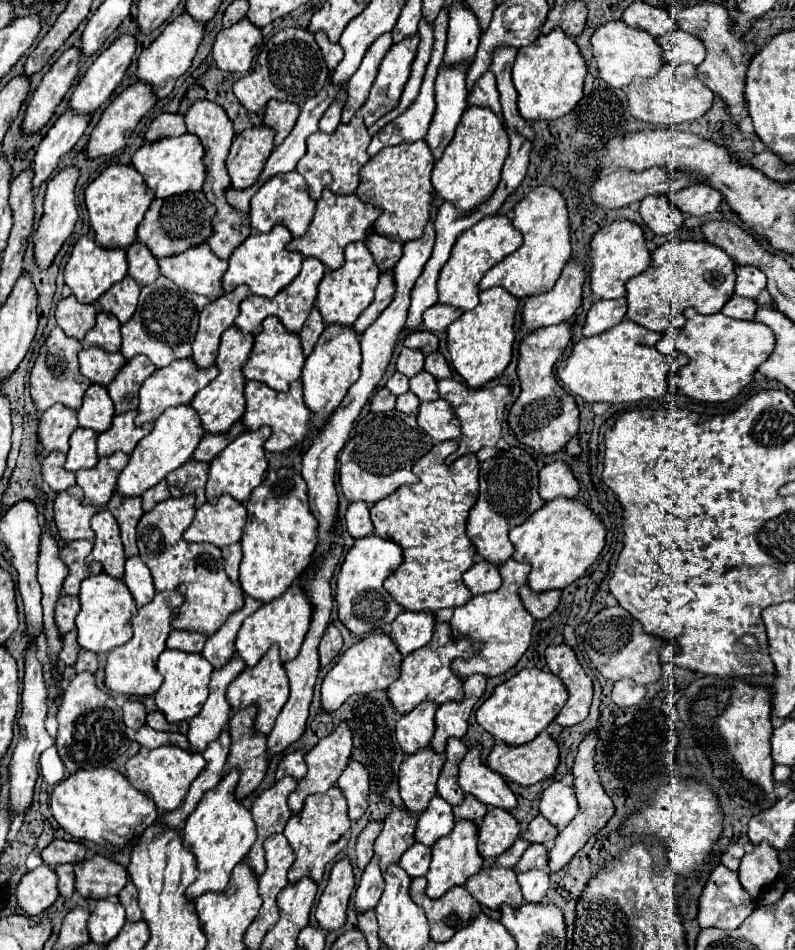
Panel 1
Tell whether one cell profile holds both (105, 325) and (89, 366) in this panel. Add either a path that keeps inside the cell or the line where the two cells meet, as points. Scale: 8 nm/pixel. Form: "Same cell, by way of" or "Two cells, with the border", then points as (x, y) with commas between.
Two cells, with the border (83, 348), (89, 349), (90, 347), (99, 347), (100, 349), (104, 349), (104, 351), (108, 351), (108, 353), (119, 352)

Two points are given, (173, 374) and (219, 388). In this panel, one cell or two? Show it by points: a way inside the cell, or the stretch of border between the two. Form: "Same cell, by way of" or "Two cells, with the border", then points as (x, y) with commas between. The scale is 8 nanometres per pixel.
Two cells, with the border (190, 404), (196, 393), (218, 376), (219, 369), (215, 364)

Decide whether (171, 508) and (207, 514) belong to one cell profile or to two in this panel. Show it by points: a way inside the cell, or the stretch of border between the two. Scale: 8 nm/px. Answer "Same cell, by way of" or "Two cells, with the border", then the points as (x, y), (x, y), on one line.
Two cells, with the border (195, 508), (194, 520), (184, 531), (183, 538), (190, 543), (211, 543), (224, 550)

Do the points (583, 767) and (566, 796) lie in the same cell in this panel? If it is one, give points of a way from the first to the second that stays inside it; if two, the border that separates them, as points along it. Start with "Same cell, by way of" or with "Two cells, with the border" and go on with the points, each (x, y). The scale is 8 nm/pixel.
Two cells, with the border (559, 830), (567, 827), (568, 823), (572, 822), (572, 819), (580, 810), (576, 788), (573, 785)

